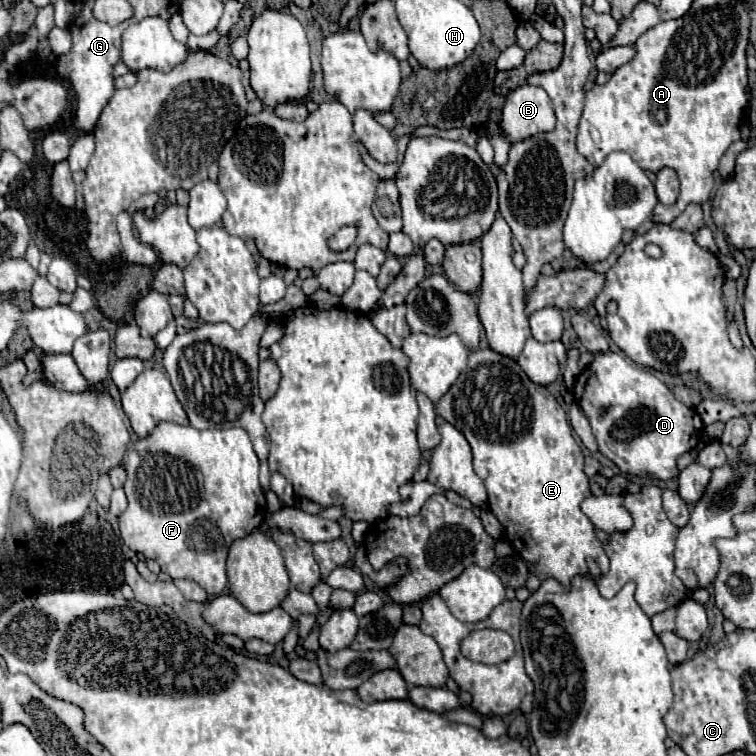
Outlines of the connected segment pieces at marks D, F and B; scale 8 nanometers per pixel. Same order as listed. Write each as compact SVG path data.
M613 351L595 355L593 363L577 377L573 395L575 395L577 405L581 407L581 411L591 423L601 455L605 455L623 473L629 473L629 475L639 475L639 477L647 475L647 477L661 479L661 481L669 481L677 477L679 475L677 459L683 453L695 449L703 435L703 421L695 409L675 399L673 393L667 389L667 385L659 381L651 371L641 369L639 365L627 361L625 357Z
M161 421L147 437L137 439L127 449L123 467L127 471L123 489L129 501L127 509L119 515L123 543L131 551L157 561L161 571L173 579L191 579L209 595L219 595L227 585L225 559L229 545L257 529L267 515L265 493L259 485L259 459L249 435L243 429L199 431L191 425Z
M521 85L513 89L503 105L501 125L511 143L551 131L555 127L555 115L547 93L533 85Z

